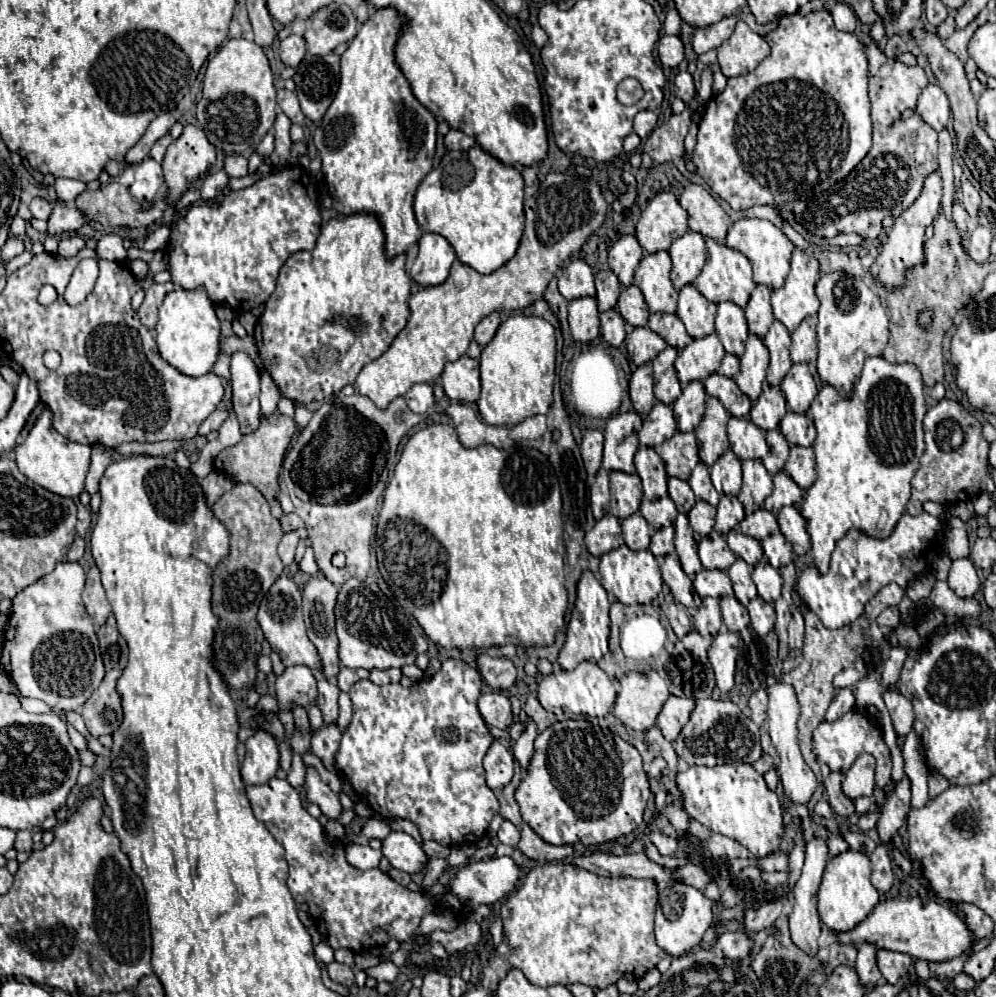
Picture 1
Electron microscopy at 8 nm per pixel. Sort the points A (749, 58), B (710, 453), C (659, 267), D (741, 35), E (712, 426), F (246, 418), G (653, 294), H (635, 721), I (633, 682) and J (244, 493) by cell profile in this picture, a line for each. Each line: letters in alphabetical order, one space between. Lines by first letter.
A D
B E
C G
F
H I
J

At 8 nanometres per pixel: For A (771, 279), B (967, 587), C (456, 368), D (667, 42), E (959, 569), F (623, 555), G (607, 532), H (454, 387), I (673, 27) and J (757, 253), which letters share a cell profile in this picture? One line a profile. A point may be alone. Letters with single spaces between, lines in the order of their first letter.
A J
B E
C H
D
F
G
I

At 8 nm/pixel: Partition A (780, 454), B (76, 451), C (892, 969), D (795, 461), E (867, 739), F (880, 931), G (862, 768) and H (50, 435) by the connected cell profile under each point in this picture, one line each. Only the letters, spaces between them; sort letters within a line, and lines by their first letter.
A
B H
C
D
E
F
G

